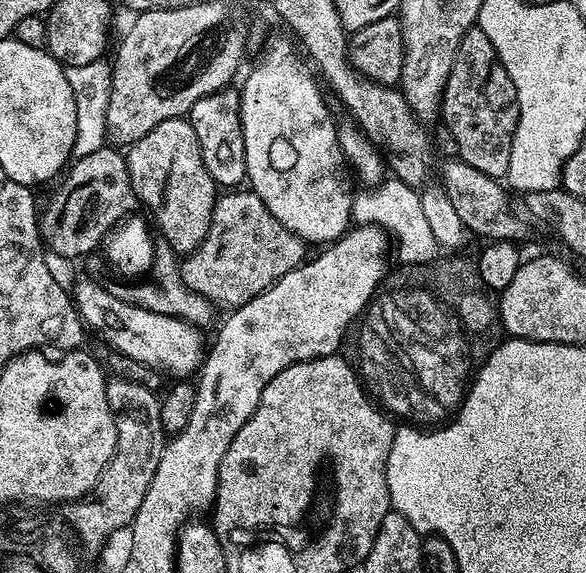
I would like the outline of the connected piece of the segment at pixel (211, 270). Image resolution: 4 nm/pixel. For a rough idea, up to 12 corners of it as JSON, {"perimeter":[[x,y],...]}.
{"perimeter":[[251,190],[216,199],[187,286],[240,308],[305,263]]}

